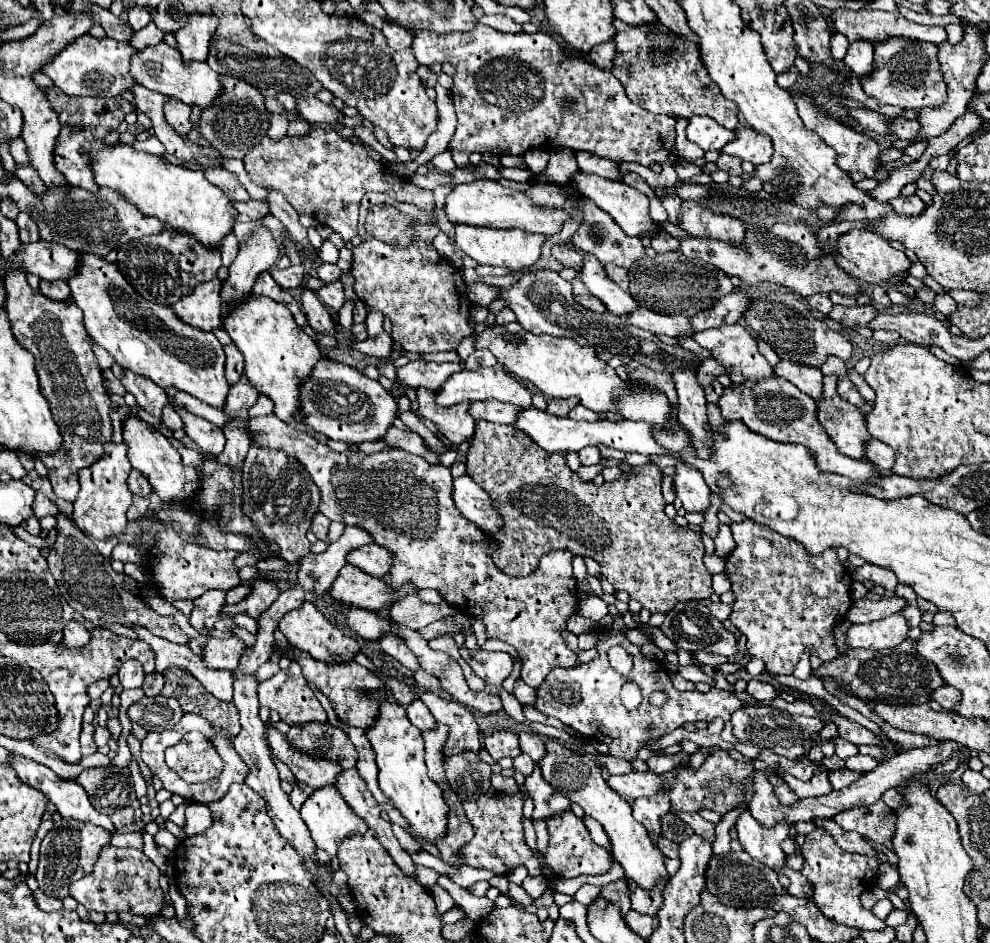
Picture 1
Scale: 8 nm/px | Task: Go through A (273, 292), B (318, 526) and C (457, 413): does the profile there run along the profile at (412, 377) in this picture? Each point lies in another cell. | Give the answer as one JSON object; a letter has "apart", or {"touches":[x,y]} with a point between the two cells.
{"A":"apart","B":"apart","C":{"touches":[427,388]}}

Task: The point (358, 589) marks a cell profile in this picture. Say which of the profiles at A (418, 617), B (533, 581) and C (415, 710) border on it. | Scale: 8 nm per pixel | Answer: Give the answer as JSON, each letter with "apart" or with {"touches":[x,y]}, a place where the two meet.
{"A":{"touches":[403,598]},"B":{"touches":[402,586]},"C":"apart"}

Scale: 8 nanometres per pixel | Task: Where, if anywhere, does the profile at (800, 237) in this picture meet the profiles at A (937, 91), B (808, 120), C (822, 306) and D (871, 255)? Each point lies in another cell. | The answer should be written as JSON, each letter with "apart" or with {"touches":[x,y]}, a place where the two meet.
{"A":"apart","B":"apart","C":{"touches":[817,292]},"D":{"touches":[847,273]}}

